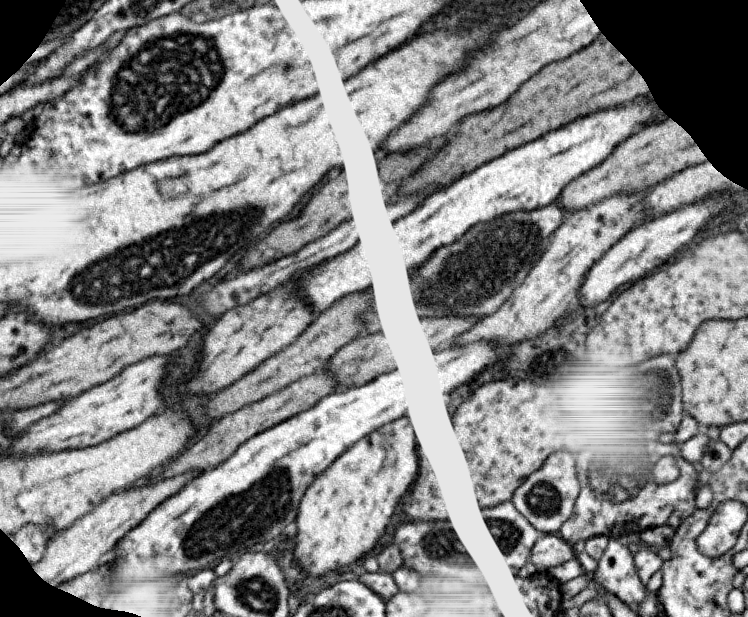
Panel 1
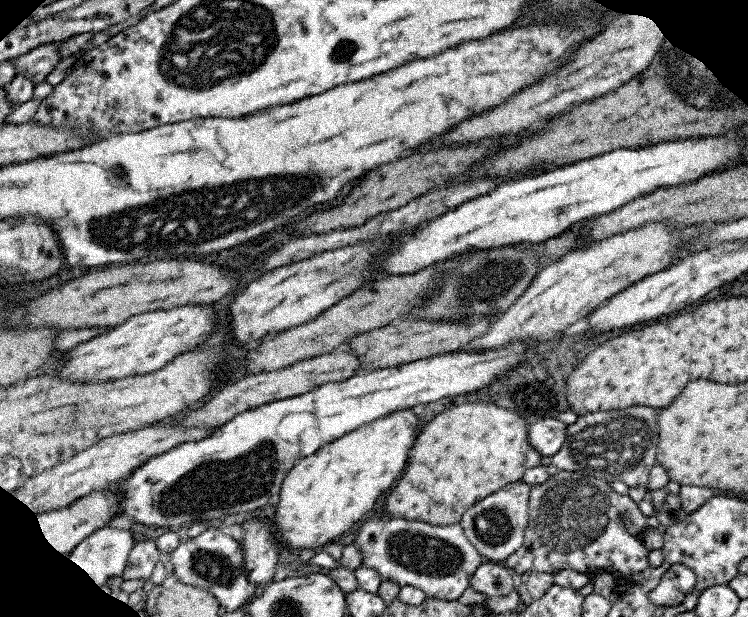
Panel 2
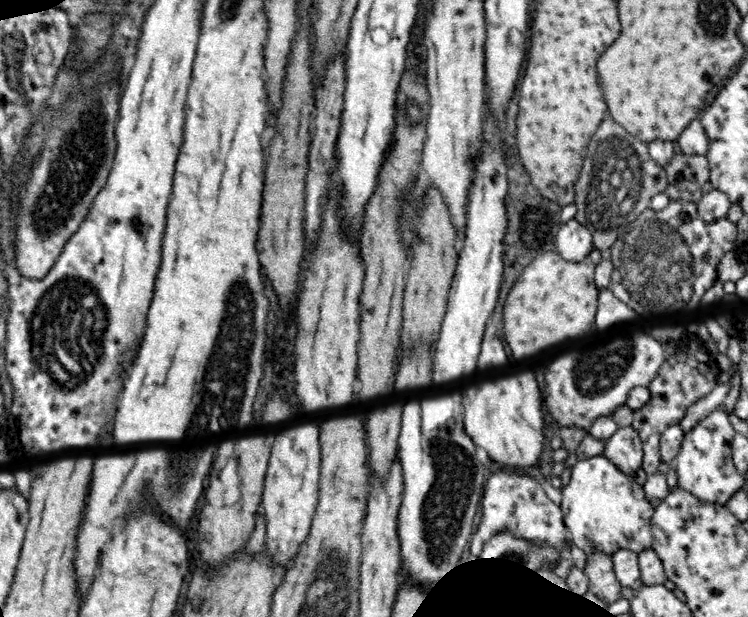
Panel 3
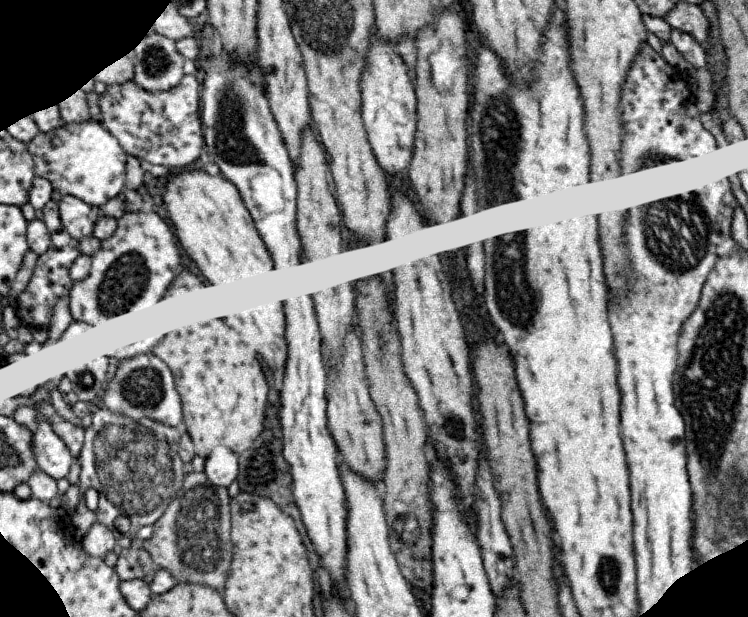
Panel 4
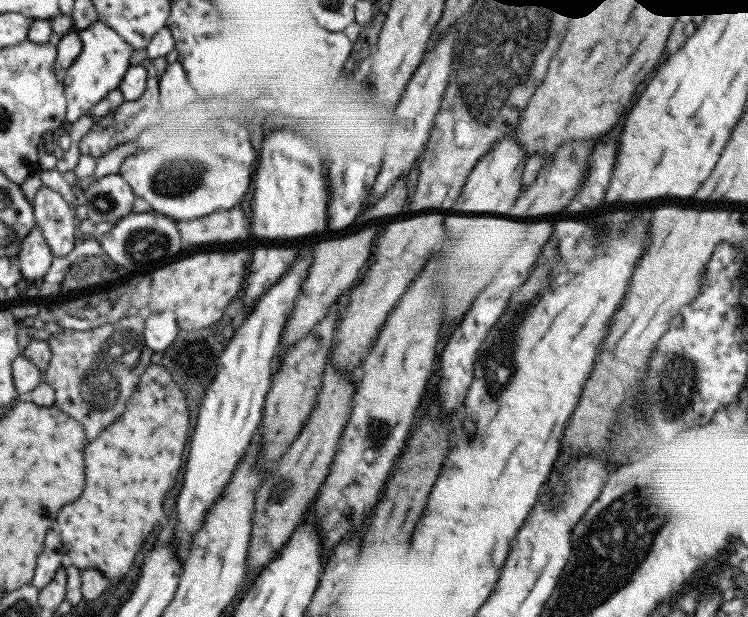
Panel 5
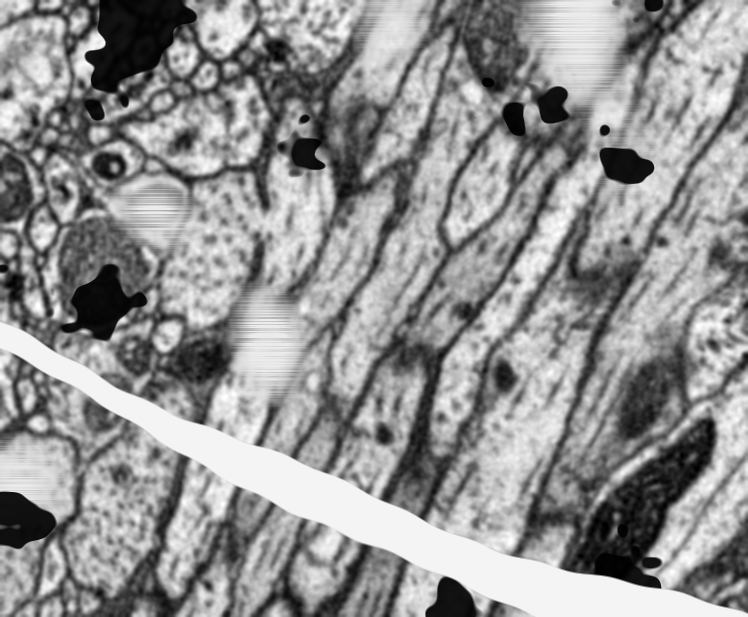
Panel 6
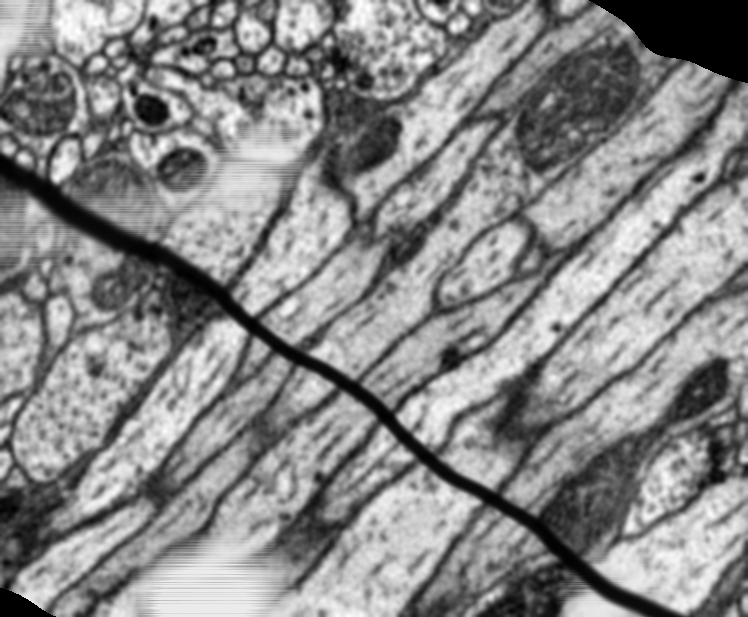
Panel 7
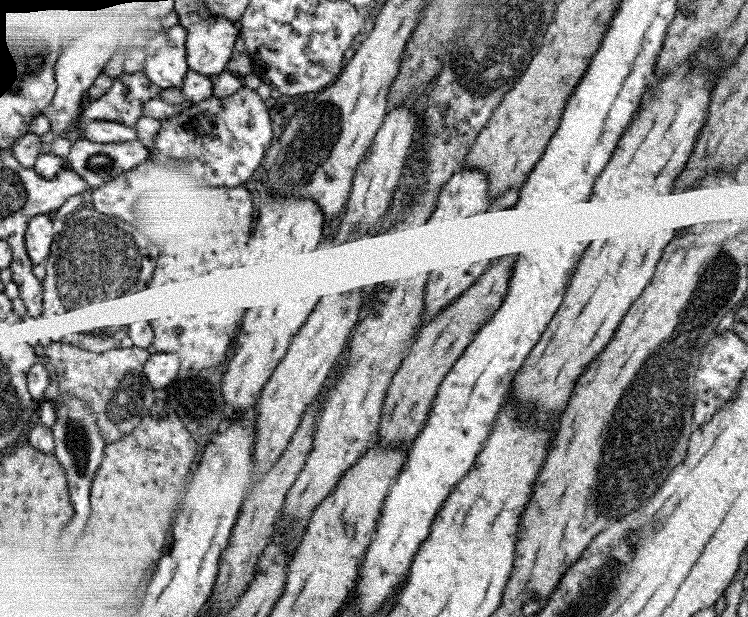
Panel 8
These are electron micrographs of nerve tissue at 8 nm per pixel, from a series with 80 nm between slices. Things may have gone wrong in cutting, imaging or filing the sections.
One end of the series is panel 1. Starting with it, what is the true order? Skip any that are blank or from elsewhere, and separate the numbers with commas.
1, 2, 3, 4, 5, 6, 7, 8

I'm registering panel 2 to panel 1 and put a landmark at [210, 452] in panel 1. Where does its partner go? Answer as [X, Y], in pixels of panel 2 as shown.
[201, 417]

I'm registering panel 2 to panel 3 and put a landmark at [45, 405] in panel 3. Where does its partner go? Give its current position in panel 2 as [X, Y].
[143, 56]

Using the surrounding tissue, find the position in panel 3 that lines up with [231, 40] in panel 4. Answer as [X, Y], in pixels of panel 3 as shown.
[424, 572]

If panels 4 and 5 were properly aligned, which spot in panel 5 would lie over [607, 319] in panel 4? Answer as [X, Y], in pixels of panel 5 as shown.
[565, 427]

